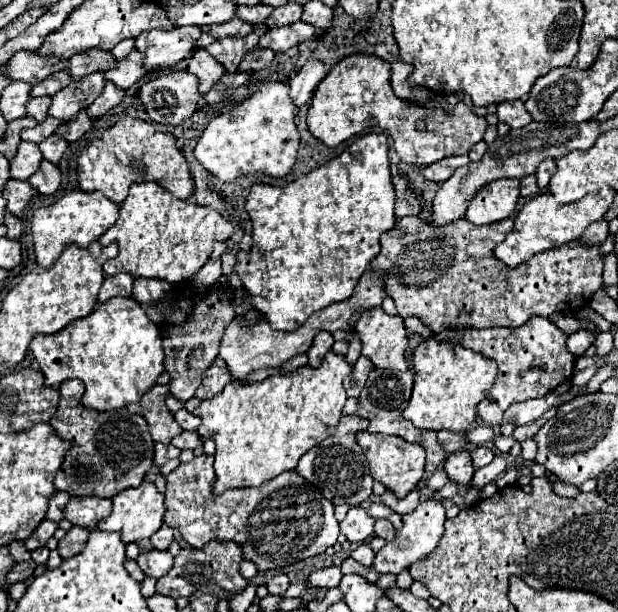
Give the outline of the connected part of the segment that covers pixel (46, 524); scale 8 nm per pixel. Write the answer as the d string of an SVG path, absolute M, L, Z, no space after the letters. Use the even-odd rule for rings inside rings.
M42 520L42 524L38 524L38 528L34 530L34 534L26 540L26 548L28 548L28 550L34 550L34 548L40 548L40 546L46 546L48 538L54 534L56 528L58 528L56 522Z

